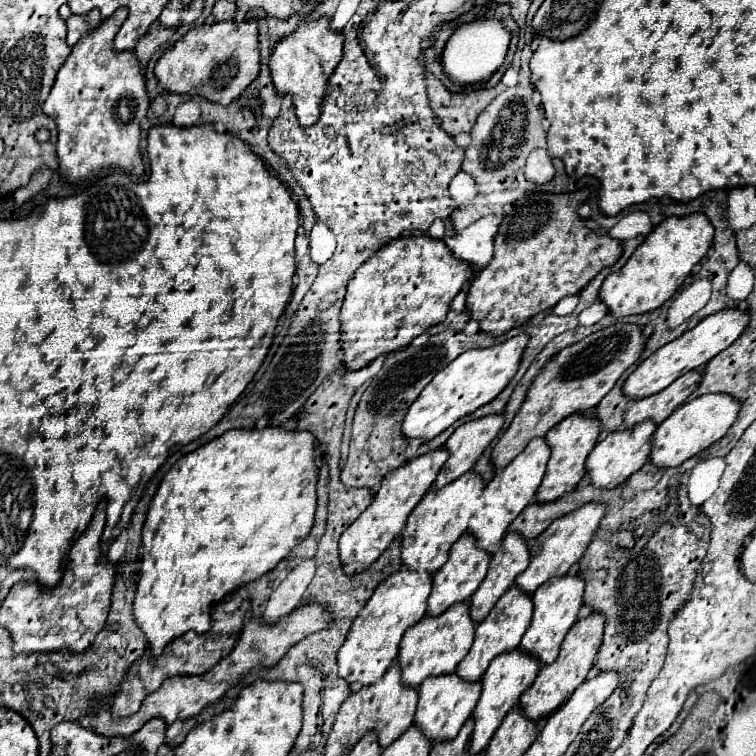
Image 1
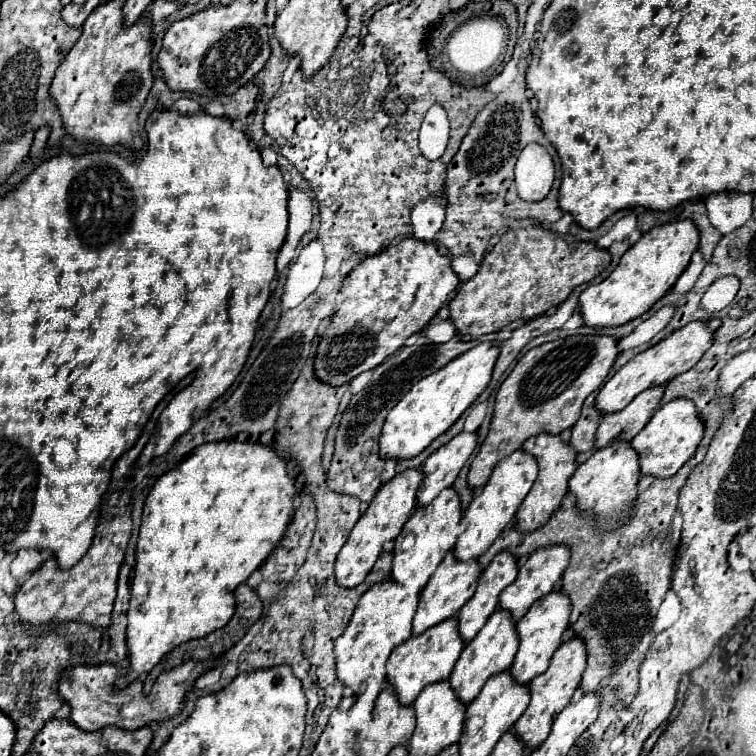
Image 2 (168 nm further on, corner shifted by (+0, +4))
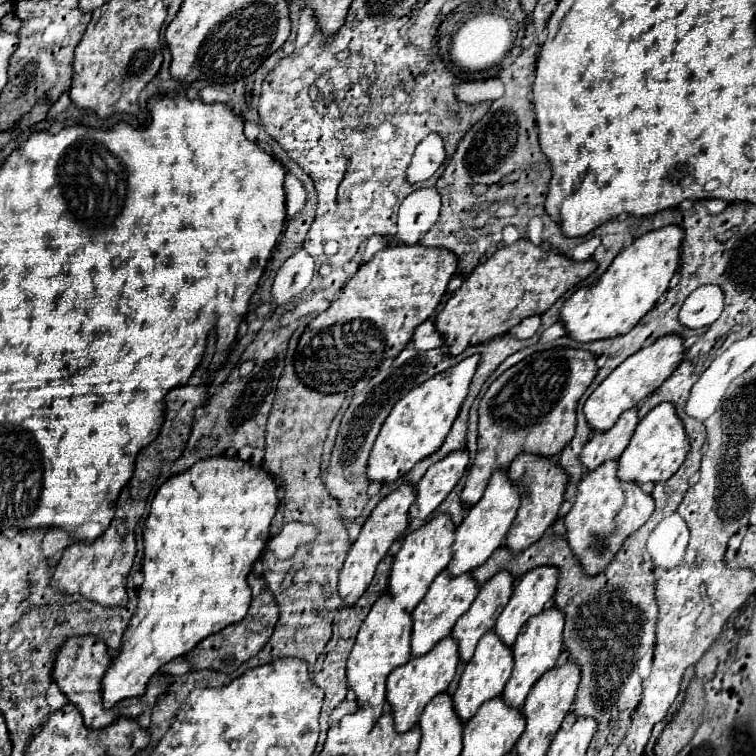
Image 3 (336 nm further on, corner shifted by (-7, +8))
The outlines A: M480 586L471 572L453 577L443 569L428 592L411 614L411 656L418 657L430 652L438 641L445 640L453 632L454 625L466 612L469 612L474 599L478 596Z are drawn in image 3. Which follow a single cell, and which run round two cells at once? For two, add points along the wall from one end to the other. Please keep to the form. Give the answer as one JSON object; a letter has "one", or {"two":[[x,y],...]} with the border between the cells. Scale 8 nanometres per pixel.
{"A":"one"}

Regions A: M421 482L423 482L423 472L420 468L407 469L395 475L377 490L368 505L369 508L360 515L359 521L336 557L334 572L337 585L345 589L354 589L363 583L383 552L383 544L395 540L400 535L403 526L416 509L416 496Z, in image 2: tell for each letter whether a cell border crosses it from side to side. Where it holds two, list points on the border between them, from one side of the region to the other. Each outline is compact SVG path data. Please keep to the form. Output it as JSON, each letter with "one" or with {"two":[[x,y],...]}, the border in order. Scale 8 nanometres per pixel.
{"A":"one"}

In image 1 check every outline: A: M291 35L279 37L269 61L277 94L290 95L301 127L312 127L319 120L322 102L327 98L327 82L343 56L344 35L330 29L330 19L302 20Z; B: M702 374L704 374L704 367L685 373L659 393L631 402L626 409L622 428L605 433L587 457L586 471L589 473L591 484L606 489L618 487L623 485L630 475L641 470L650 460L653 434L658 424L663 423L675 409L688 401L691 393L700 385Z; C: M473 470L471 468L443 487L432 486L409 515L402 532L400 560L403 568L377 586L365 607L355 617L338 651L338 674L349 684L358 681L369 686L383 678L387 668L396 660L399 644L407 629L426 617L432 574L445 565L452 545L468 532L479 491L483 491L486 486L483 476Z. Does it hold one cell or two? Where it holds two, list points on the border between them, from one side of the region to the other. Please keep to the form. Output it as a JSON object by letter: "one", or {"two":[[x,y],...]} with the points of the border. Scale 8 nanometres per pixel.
{"A":"one","B":{"two":[[658,423],[651,419],[645,419],[632,426],[622,428]]},"C":{"two":[[403,567],[416,571],[426,570],[431,574]]}}

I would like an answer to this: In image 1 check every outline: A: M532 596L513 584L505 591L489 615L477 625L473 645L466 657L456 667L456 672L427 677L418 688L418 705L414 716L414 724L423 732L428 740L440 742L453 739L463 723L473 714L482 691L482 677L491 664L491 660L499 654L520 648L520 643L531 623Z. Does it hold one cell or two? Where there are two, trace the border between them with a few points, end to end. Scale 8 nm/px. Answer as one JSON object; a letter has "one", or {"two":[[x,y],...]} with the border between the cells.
{"A":{"two":[[455,672],[464,680],[481,680]]}}

